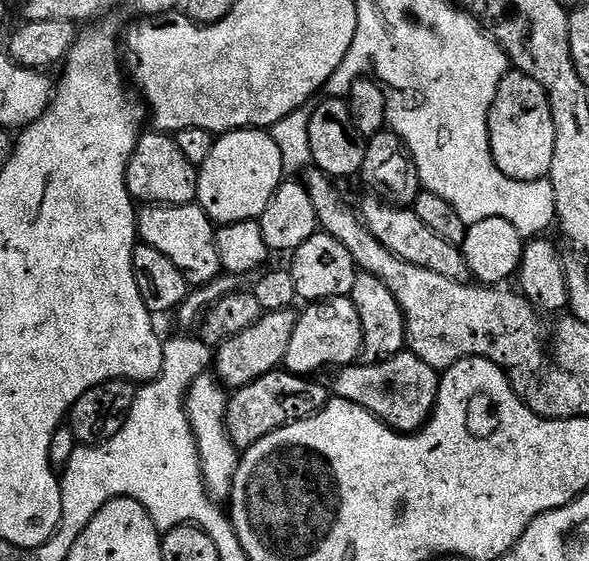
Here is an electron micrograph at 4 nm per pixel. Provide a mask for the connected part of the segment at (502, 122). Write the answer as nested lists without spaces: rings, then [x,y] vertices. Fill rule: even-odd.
[[[511,69],[496,92],[496,100],[492,100],[492,108],[488,116],[488,132],[490,133],[490,151],[494,163],[504,172],[504,176],[515,178],[518,182],[537,183],[549,175],[552,168],[552,148],[556,148],[556,128],[552,124],[552,108],[544,88],[536,84],[526,74]]]

